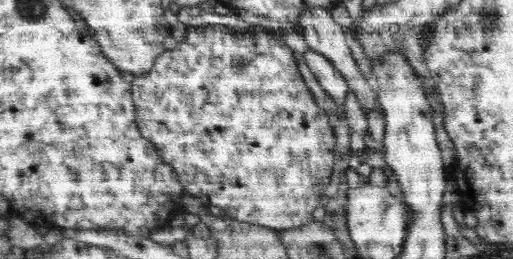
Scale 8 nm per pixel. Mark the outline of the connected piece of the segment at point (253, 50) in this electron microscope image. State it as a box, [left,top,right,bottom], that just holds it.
[130,25,336,231]

